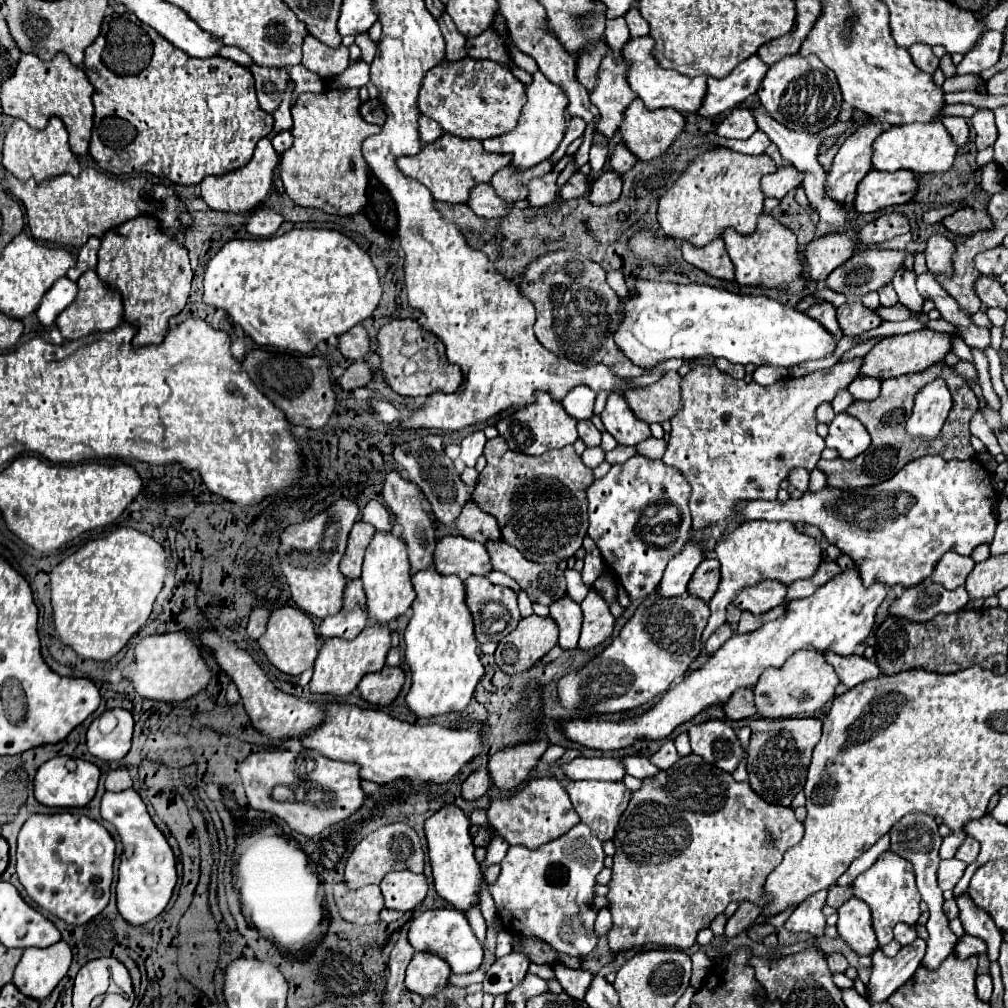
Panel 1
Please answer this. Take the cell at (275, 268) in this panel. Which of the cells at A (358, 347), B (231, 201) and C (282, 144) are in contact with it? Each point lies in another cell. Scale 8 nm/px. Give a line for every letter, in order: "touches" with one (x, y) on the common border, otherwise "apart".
A: touches (349, 329)
B: apart
C: apart

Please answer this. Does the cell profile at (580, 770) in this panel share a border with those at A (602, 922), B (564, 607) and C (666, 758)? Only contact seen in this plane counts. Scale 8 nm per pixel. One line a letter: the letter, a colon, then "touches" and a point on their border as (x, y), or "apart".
A: apart
B: apart
C: apart

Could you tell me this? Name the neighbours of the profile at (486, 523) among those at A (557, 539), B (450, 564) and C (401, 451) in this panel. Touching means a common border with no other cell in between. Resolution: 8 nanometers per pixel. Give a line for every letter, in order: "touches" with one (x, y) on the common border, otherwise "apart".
A: touches (489, 514)
B: touches (472, 538)
C: touches (461, 509)

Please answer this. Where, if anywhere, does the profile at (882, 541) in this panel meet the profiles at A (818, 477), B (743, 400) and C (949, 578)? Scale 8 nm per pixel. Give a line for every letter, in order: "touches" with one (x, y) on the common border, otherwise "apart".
A: touches (817, 491)
B: touches (749, 499)
C: touches (943, 555)

